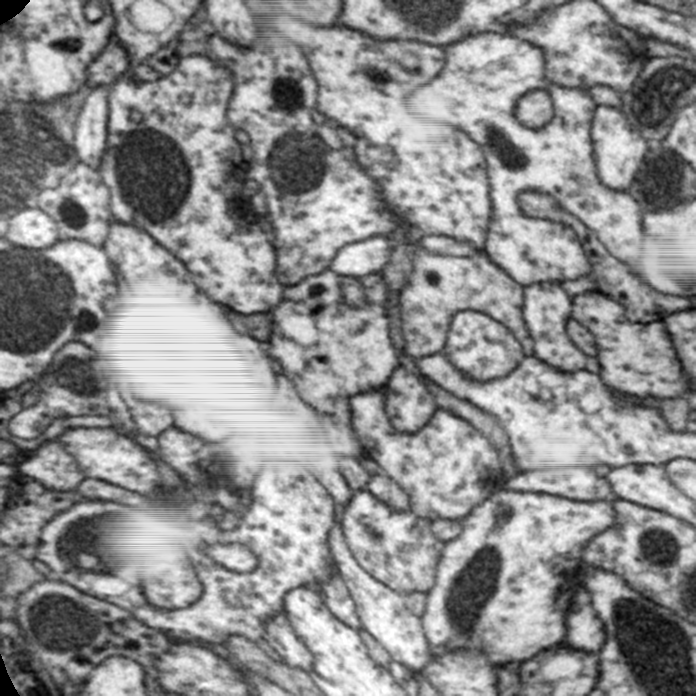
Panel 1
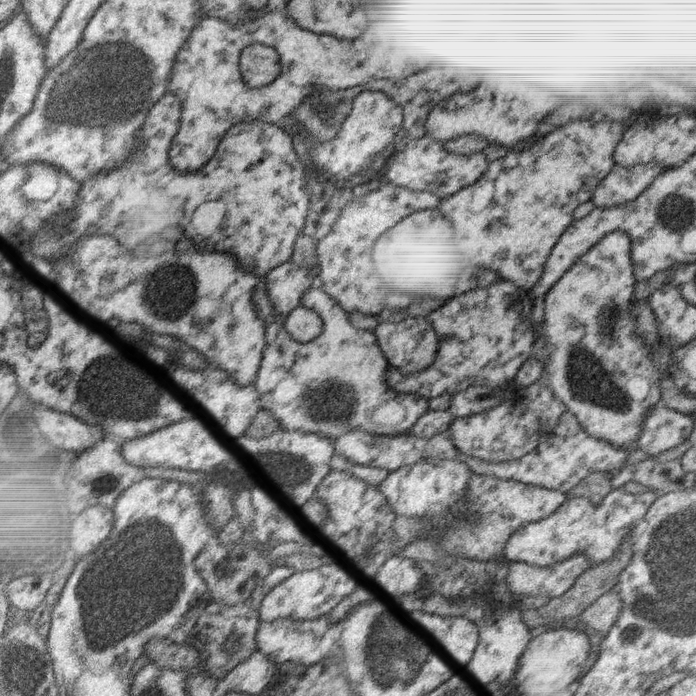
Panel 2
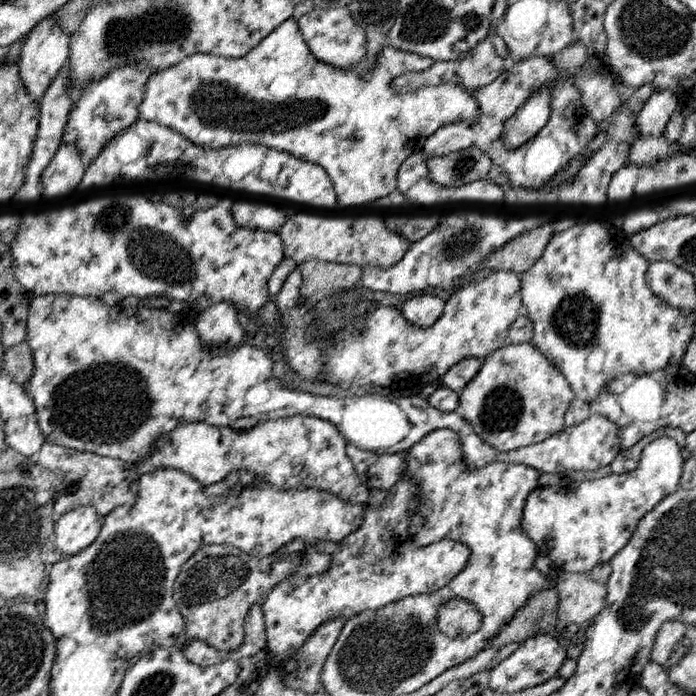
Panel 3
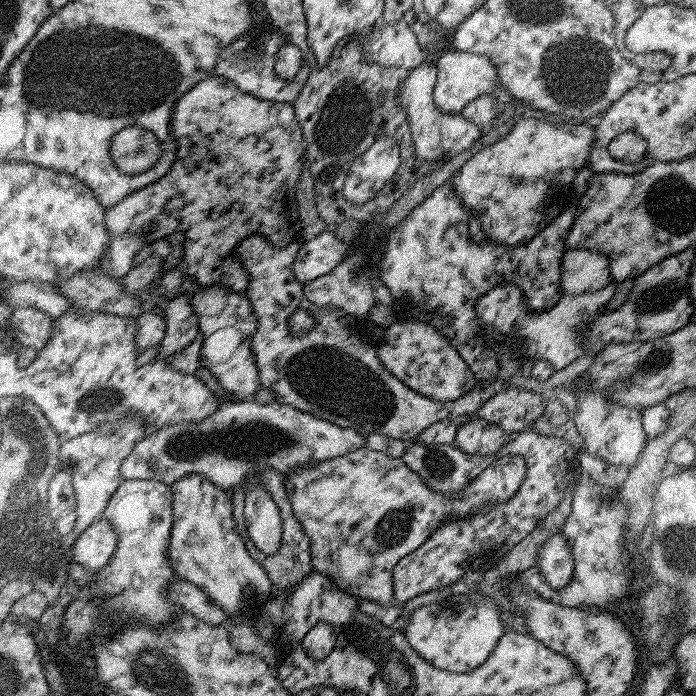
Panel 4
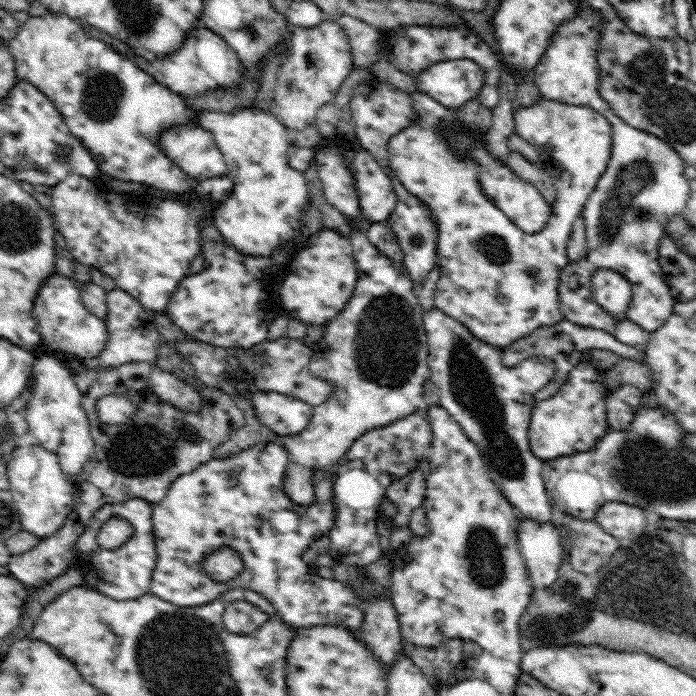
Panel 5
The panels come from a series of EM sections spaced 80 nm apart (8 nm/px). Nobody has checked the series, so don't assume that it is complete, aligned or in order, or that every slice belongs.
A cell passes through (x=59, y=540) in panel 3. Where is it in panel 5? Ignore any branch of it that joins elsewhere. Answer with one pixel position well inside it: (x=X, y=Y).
(x=624, y=521)

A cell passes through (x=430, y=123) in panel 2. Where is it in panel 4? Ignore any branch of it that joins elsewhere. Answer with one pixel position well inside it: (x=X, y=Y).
(x=460, y=76)

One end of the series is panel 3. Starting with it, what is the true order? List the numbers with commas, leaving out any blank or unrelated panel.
3, 1, 2, 5, 4

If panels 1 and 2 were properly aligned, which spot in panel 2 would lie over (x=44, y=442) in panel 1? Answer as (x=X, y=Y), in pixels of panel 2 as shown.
(x=259, y=639)

